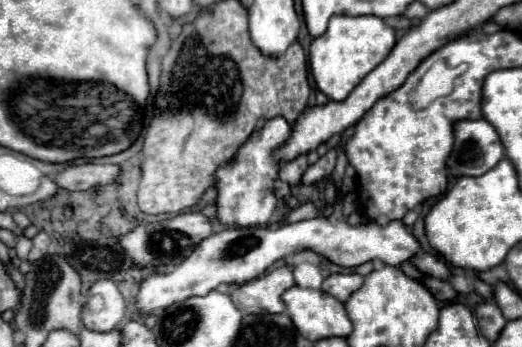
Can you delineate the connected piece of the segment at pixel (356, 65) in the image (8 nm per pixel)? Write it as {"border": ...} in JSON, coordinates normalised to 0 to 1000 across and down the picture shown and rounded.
{"border":[[[638,46],[619,104],[603,110],[592,138],[596,207],[607,254],[634,288],[661,288],[672,259],[726,190],[757,133],[757,86],[726,46]]]}

